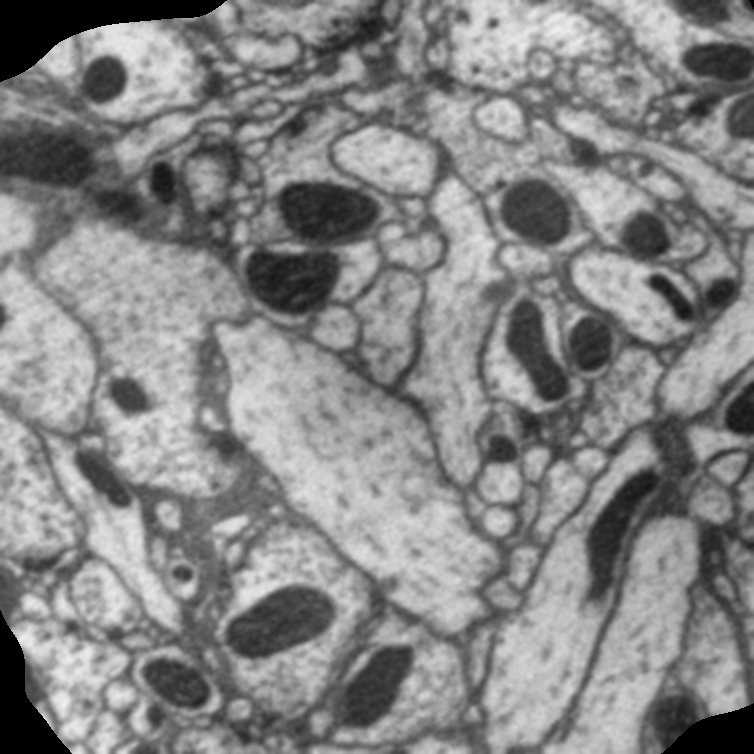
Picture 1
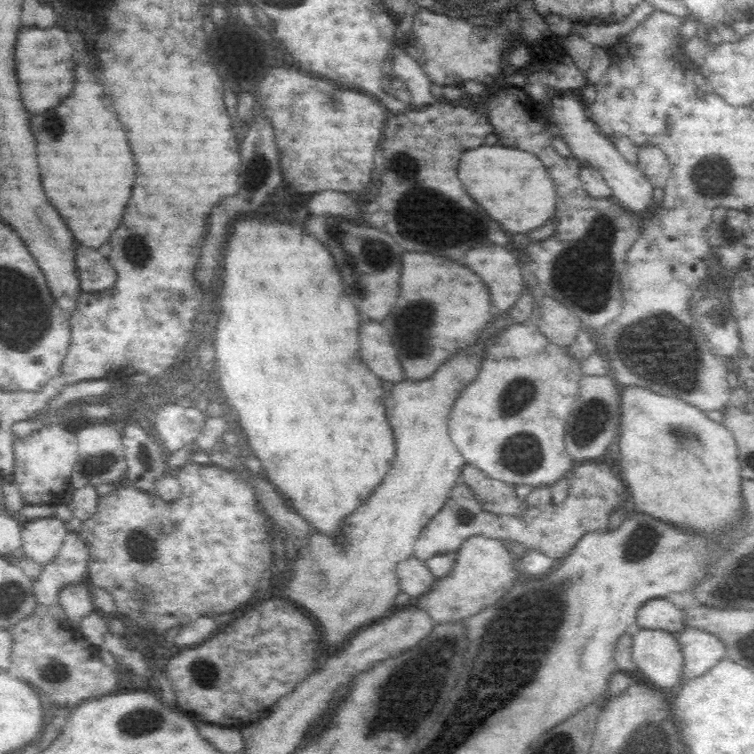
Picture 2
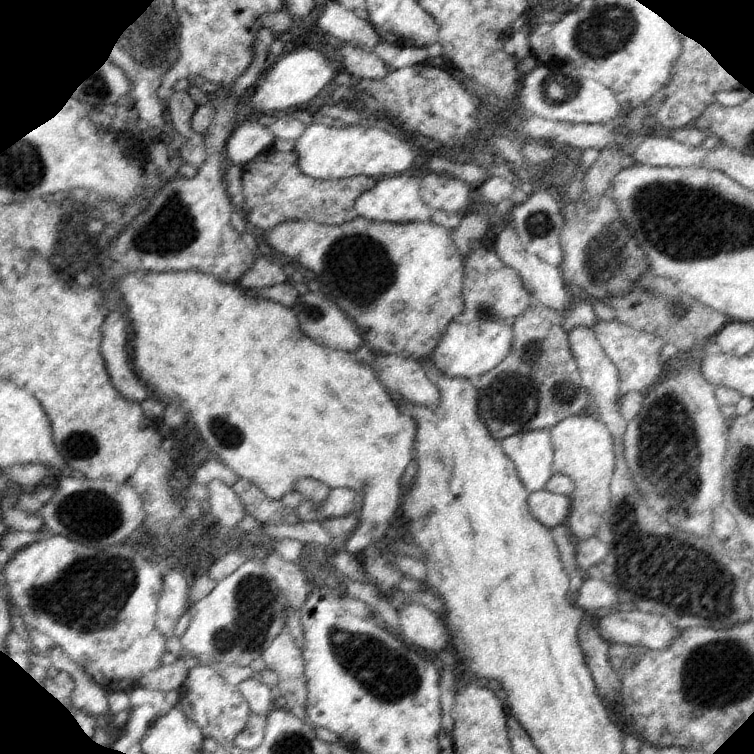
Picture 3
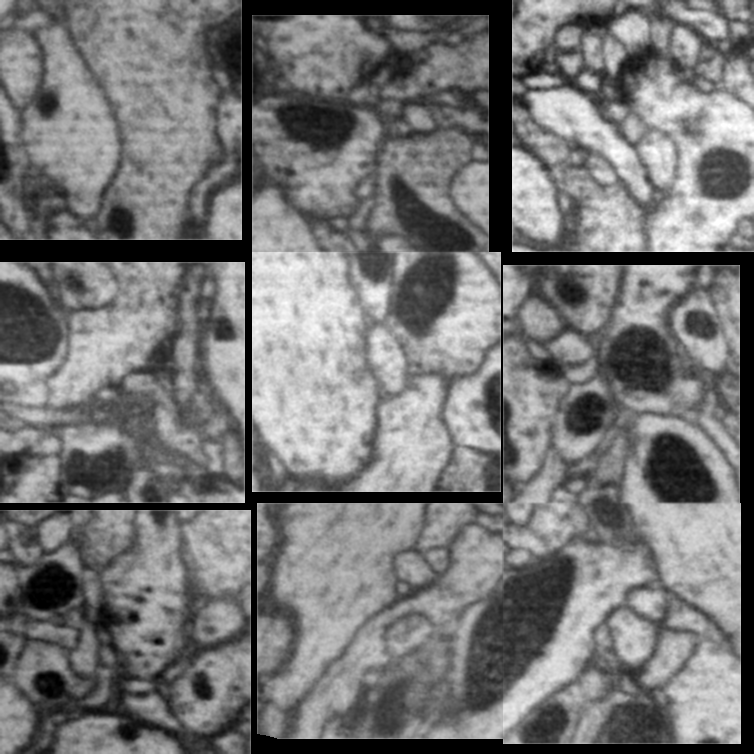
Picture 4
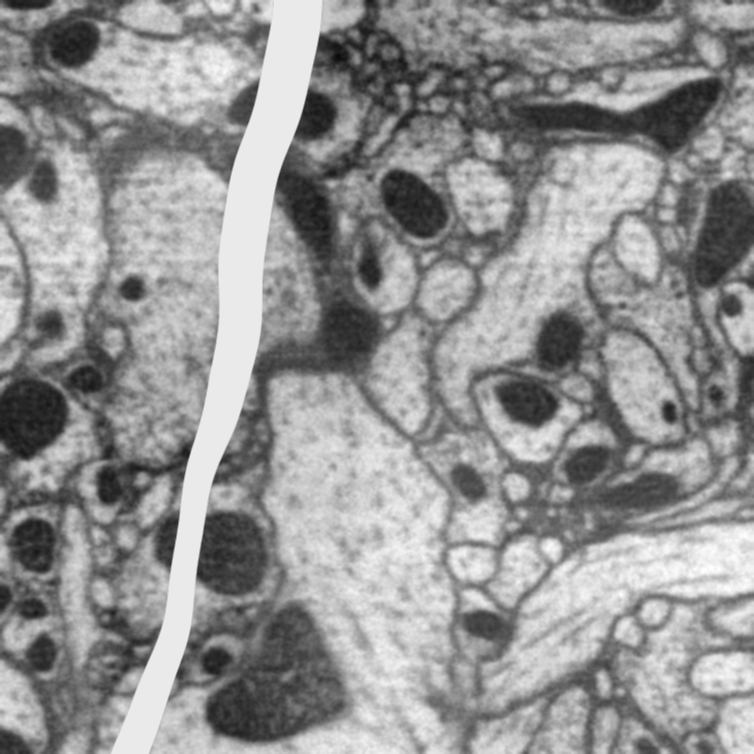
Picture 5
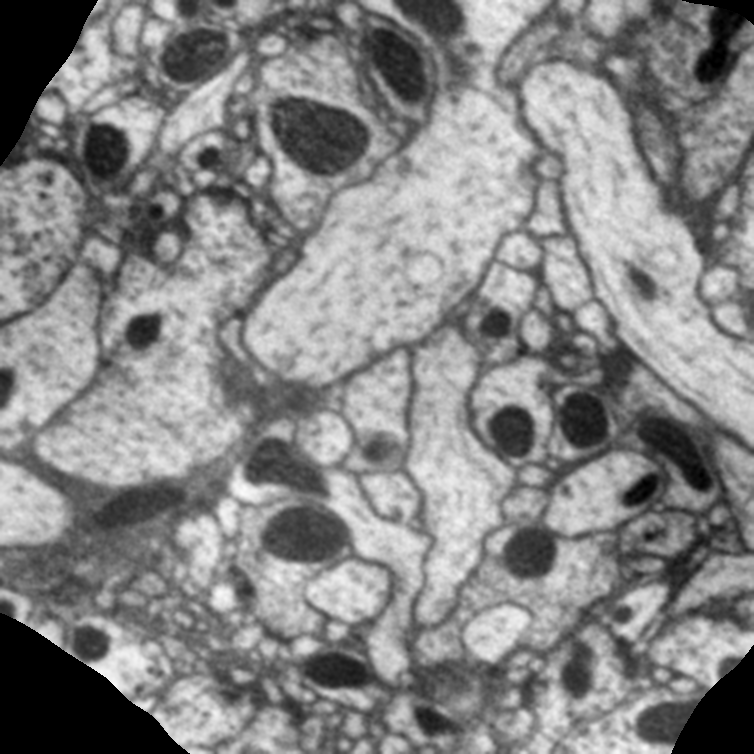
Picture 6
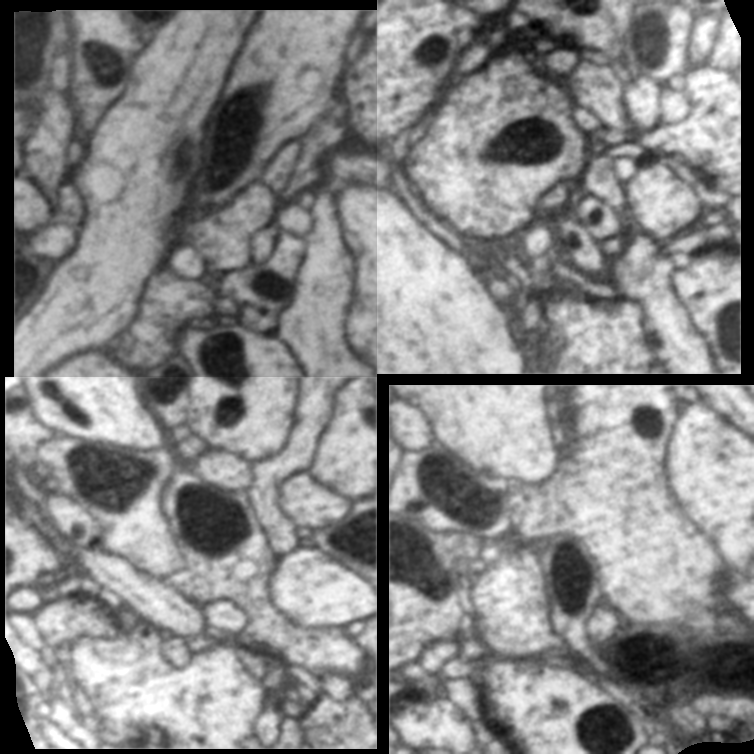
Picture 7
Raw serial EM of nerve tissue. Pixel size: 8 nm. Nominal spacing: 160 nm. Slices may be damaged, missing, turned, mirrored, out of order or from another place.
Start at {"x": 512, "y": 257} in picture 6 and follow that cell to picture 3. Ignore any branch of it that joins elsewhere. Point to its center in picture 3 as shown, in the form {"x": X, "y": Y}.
{"x": 549, "y": 510}

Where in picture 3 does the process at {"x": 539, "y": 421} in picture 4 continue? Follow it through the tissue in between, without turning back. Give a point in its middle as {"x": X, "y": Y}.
{"x": 478, "y": 338}

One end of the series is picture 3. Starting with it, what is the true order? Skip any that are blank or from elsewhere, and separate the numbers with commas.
3, 4, 2, 7, 1, 6, 5

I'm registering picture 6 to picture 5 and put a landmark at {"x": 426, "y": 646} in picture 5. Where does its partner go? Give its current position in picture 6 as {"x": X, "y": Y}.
{"x": 534, "y": 166}

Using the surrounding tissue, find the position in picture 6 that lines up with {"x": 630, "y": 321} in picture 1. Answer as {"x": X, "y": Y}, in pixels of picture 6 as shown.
{"x": 623, "y": 456}

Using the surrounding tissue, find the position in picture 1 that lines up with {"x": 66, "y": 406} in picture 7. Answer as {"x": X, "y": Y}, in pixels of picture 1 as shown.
{"x": 682, "y": 291}

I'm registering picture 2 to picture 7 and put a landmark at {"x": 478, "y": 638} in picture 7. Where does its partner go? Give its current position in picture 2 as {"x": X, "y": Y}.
{"x": 368, "y": 108}

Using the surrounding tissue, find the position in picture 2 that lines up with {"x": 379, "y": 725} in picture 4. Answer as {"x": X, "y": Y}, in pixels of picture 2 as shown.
{"x": 374, "y": 740}

